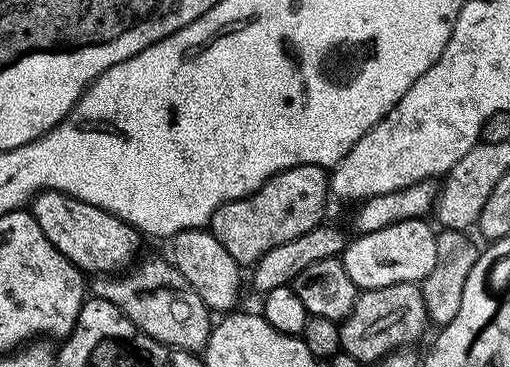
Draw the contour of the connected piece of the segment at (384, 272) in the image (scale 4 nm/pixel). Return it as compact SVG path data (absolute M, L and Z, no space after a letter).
M427 219L407 220L394 226L386 226L382 230L374 230L365 236L356 236L345 247L342 259L346 266L346 274L354 278L357 289L381 288L394 286L398 282L415 284L423 282L434 270L436 261L437 229L428 225Z

